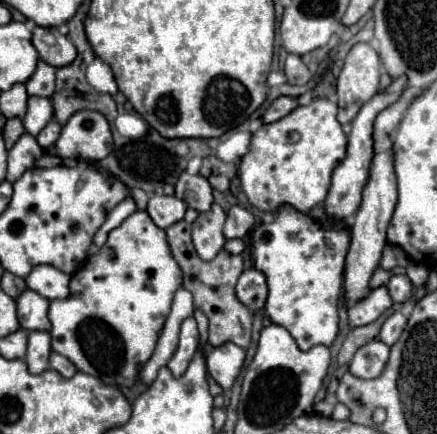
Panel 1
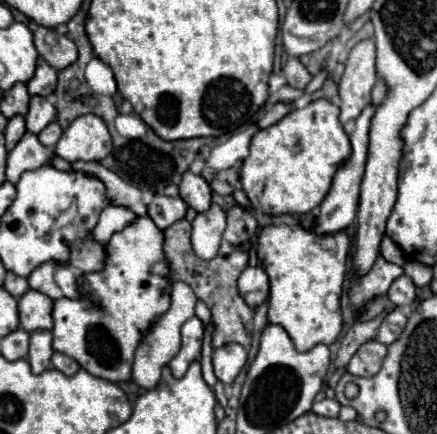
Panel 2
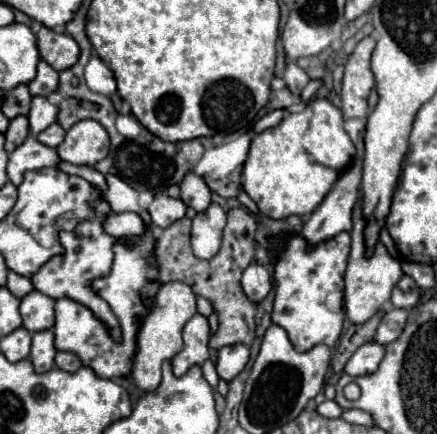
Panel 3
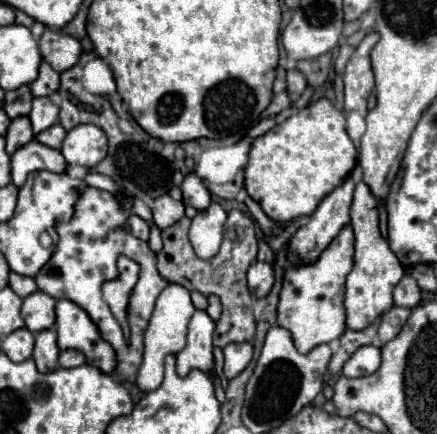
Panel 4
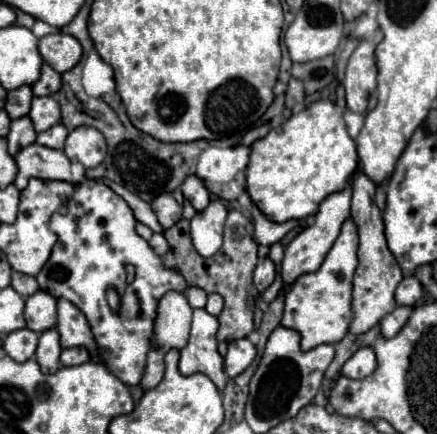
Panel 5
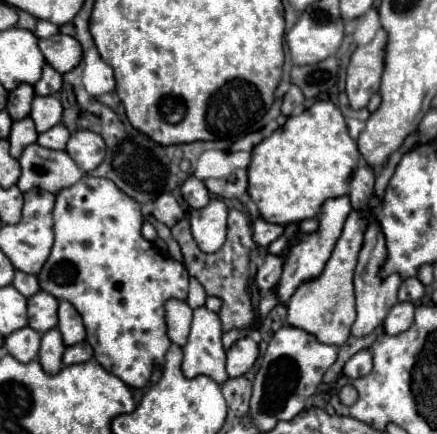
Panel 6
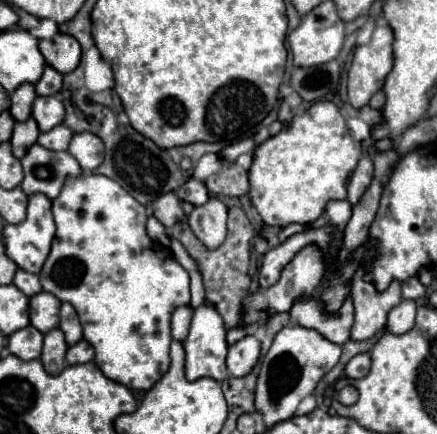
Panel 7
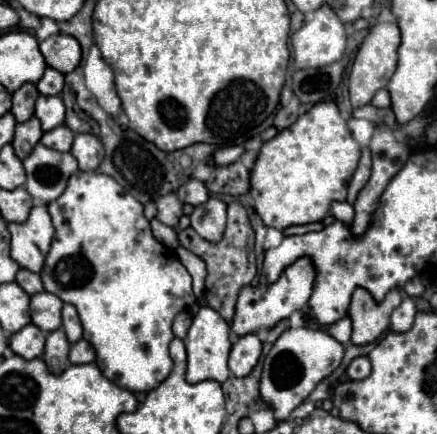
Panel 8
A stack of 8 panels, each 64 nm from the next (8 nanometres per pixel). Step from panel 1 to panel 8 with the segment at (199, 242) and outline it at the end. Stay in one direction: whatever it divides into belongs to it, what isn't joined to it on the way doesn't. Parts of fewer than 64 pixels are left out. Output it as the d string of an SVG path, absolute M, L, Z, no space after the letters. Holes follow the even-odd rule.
M212 196L206 204L194 208L190 214L190 224L202 238L210 242L220 240L226 228L226 204Z

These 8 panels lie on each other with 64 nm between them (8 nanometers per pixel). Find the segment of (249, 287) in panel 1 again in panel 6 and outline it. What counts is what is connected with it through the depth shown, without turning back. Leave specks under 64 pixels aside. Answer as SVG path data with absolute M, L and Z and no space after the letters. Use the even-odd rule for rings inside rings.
M266 254L264 264L258 268L258 274L256 274L256 284L258 284L258 288L260 288L262 294L270 292L276 286L278 276L282 272L282 264L284 264L284 256Z

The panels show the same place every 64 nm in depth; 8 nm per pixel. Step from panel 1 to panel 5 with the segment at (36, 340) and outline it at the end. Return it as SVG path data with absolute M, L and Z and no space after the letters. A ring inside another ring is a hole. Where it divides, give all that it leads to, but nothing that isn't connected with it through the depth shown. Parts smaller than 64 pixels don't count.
M52 328L42 332L38 350L36 350L36 360L44 374L54 374L60 368L60 352L62 352L62 346L60 346L58 330Z

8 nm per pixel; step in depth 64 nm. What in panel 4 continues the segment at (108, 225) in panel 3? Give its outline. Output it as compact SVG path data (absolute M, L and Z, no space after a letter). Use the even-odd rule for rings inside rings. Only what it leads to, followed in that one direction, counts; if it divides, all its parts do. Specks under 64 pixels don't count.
M130 216L128 218L128 228L130 228L130 232L134 234L134 236L138 236L140 240L148 240L148 236L150 236L150 226L142 220L142 218L138 218L138 216Z

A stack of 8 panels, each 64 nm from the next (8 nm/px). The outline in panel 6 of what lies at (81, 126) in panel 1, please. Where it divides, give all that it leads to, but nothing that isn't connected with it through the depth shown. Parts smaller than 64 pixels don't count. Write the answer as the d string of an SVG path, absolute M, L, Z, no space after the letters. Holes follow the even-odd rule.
M78 130L70 136L66 152L74 158L74 162L84 170L90 172L94 170L106 154L106 144L102 140L102 136L98 136L96 132L90 130Z

